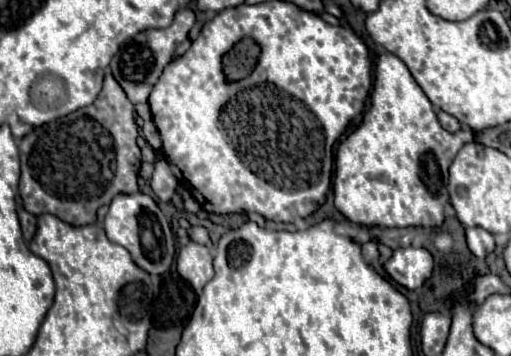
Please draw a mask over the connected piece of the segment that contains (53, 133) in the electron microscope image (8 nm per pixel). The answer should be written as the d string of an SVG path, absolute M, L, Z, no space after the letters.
M110 72L104 76L102 90L94 104L80 108L68 116L62 116L54 122L42 124L20 140L20 198L24 208L34 214L54 214L70 224L92 224L96 222L96 210L100 202L110 202L116 194L138 192L138 170L140 170L140 148L136 144L138 126L134 120L134 106L122 92L120 84L114 80Z

